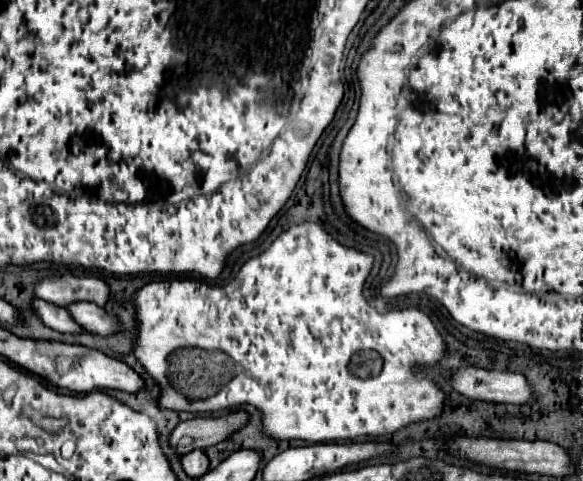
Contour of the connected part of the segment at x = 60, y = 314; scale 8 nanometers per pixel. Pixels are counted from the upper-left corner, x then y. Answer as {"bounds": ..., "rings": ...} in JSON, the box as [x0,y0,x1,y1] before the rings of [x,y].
{"bounds":[34,300,86,334],"rings":[[[34,300],[34,310],[36,310],[36,314],[40,316],[40,320],[46,326],[50,326],[50,328],[54,328],[58,332],[66,332],[66,334],[82,334],[82,332],[86,332],[80,324],[74,322],[68,308],[62,308],[62,306],[44,302],[44,300]]]}

